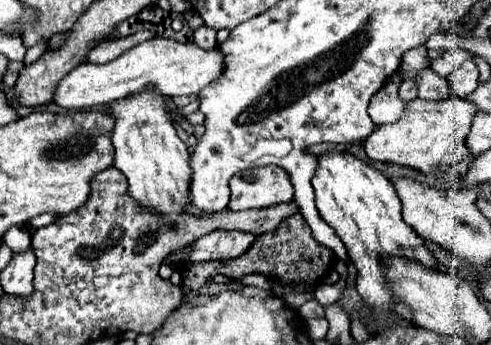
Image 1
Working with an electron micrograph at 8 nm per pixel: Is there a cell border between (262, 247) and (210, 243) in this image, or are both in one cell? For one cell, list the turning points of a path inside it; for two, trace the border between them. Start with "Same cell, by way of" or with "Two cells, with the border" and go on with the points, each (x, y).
Two cells, with the border (188, 262), (225, 261), (238, 258), (249, 250), (252, 243), (258, 237)

